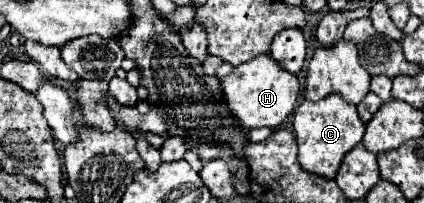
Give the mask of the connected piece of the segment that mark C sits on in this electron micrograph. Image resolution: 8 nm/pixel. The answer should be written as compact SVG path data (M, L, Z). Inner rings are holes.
M330 93L320 101L302 101L294 113L294 135L298 141L298 161L302 169L334 179L342 157L362 141L364 121L358 117L356 107L342 99L340 93Z

